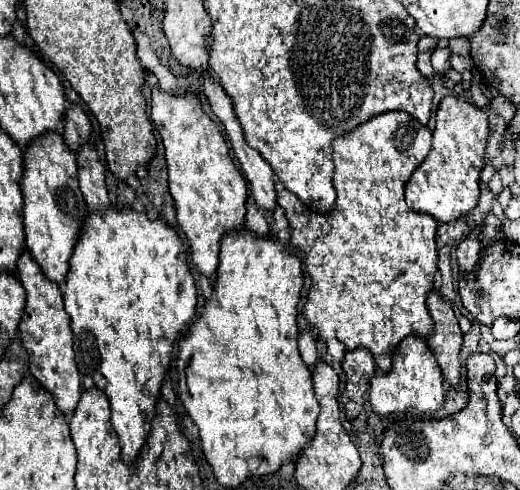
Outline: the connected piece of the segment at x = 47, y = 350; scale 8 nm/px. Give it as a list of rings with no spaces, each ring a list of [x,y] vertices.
[[[27,250],[21,254],[17,262],[17,276],[27,292],[27,306],[25,306],[23,320],[19,324],[19,332],[21,332],[21,342],[29,354],[29,370],[33,378],[39,382],[39,386],[53,394],[59,410],[71,416],[81,400],[83,388],[73,358],[75,352],[73,352],[69,316],[63,308],[61,288],[55,282],[47,280],[47,276],[41,272],[39,264],[29,256]]]

